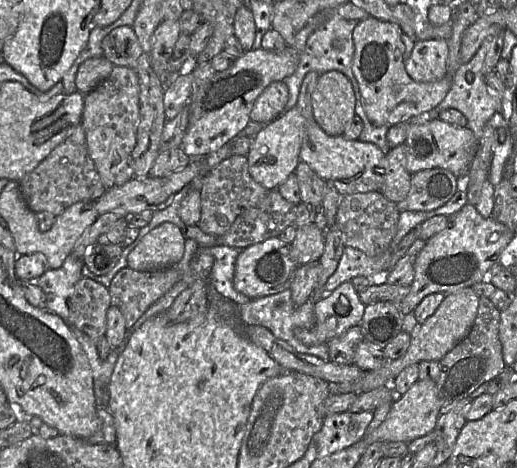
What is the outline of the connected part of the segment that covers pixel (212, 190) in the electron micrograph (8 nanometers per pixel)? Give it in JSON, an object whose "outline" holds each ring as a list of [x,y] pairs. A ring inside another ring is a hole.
{"outline":[[[233,155],[203,174],[201,217],[197,225],[207,234],[224,235],[239,215],[257,206],[270,191],[252,178],[246,156]]]}

